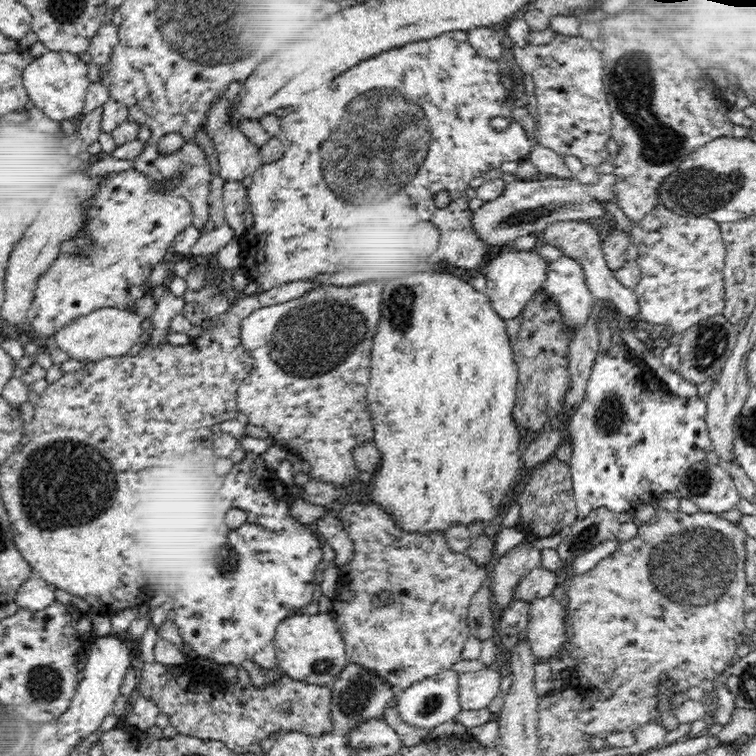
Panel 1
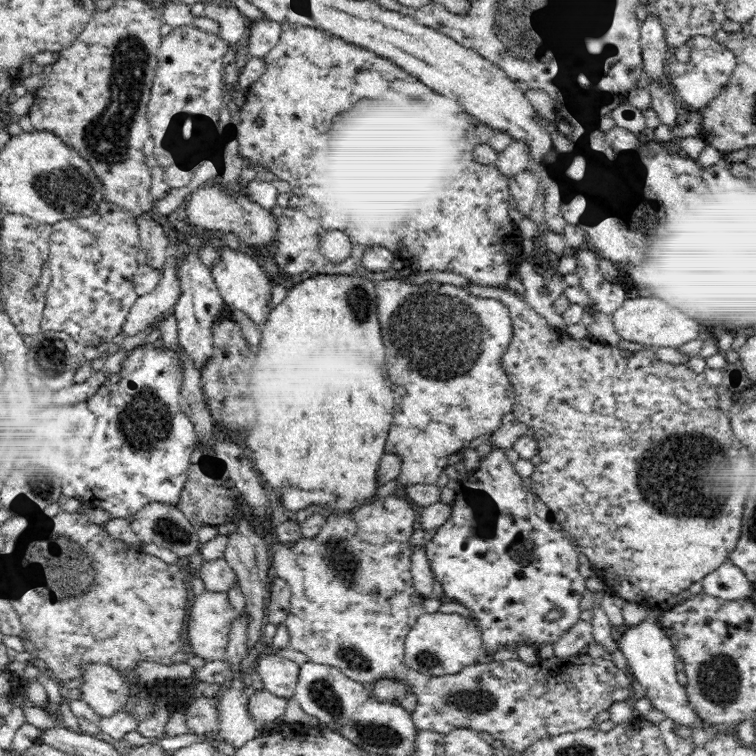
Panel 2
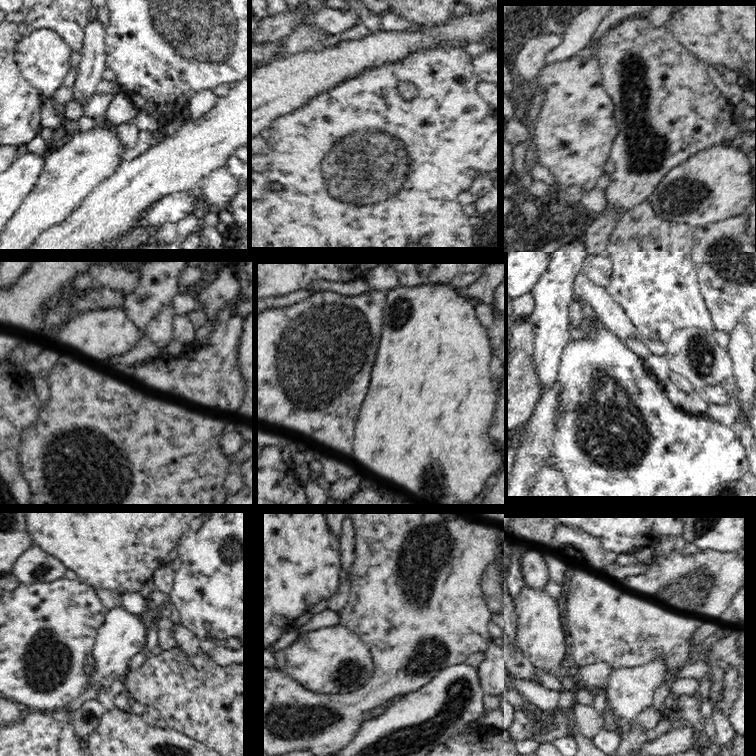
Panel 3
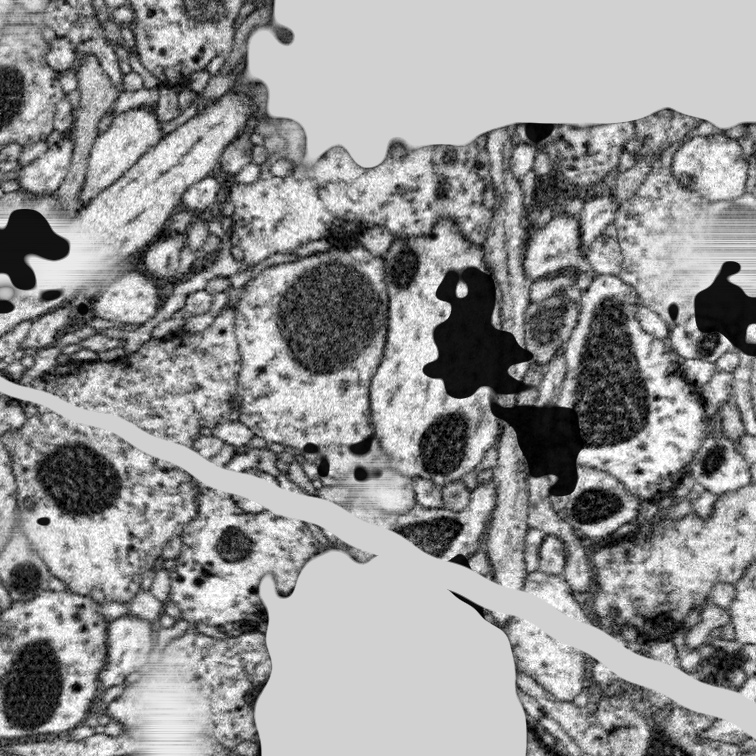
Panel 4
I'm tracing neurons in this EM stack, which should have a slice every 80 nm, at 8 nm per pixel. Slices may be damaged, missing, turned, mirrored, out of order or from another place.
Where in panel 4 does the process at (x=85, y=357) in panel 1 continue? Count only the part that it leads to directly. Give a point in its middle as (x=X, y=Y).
(x=133, y=299)

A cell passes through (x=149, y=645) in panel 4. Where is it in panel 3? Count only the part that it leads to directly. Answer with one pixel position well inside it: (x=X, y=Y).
(x=123, y=634)

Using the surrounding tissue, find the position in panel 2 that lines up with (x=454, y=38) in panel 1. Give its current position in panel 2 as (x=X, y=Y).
(x=298, y=34)

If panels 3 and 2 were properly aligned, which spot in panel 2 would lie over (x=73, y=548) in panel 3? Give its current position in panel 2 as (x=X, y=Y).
(x=691, y=557)

